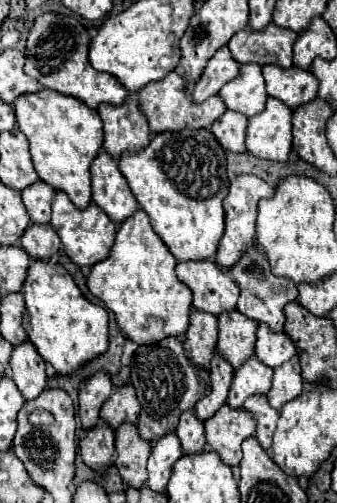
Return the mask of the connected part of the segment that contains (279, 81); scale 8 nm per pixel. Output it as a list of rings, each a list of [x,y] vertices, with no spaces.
[[[266,65],[262,71],[268,95],[284,101],[290,109],[296,109],[318,95],[318,79],[308,69],[300,69],[296,65],[290,69]]]

